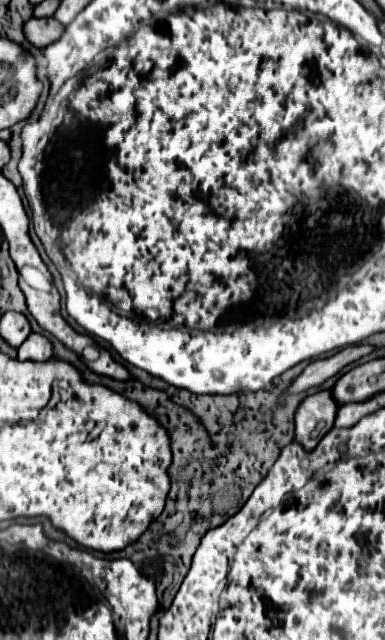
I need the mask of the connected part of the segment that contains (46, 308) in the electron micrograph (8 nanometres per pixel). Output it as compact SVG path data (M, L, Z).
M19 276L19 286L27 298L27 306L29 312L33 314L33 318L39 322L41 328L45 328L47 332L51 332L55 338L59 338L67 348L71 348L73 352L81 354L85 346L93 344L93 338L87 334L77 334L61 316L59 312L59 292L53 286L51 292L41 292L31 288L23 276Z

